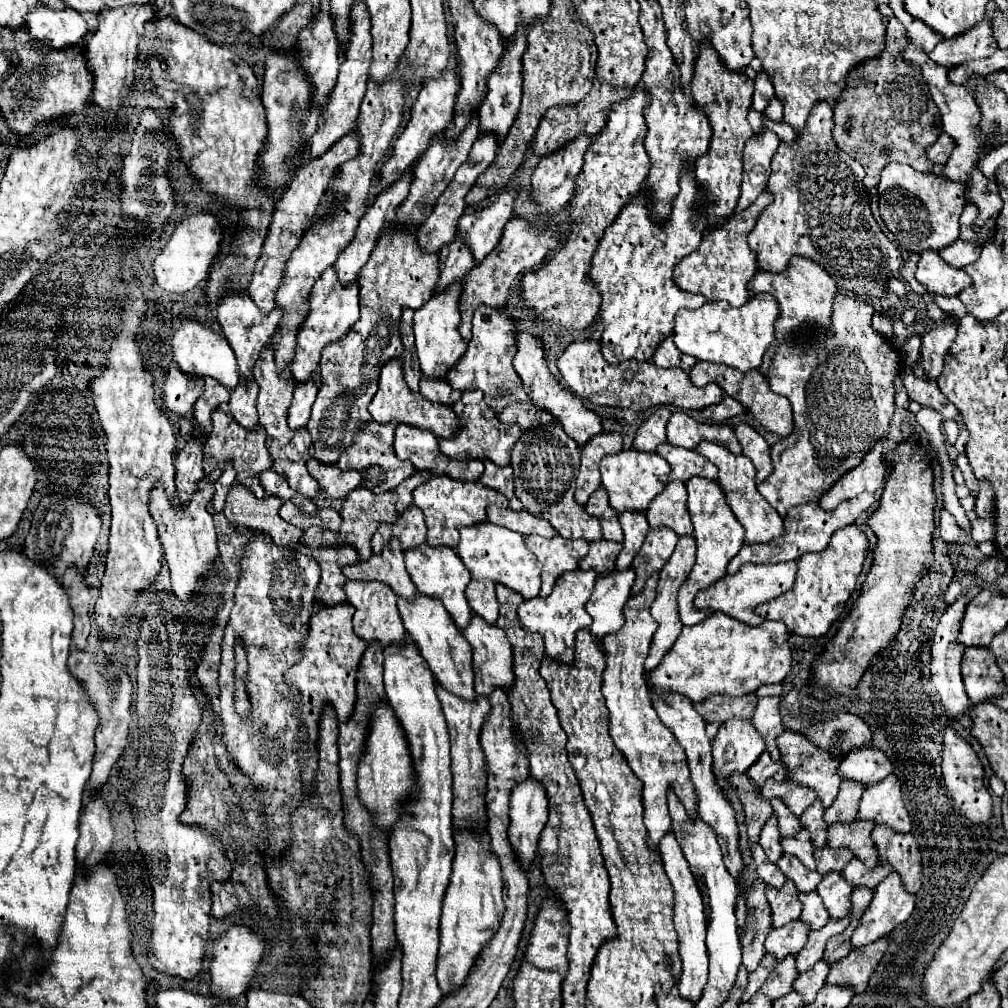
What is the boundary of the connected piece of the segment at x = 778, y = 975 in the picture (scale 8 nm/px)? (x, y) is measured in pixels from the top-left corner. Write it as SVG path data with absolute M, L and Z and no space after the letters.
M787 956L775 966L775 970L771 972L771 976L761 986L759 992L765 994L769 1000L777 1000L793 990L793 982L795 982L797 974L799 972L795 970L795 956Z

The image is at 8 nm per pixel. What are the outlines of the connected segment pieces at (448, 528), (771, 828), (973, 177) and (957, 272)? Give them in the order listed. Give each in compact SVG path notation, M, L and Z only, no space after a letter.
M439 474L439 476L431 476L427 482L423 482L421 486L417 486L413 490L413 502L415 506L419 506L425 514L425 522L427 522L427 542L431 546L457 546L457 528L459 526L471 526L477 522L485 522L487 514L485 508L489 504L497 504L507 508L509 500L505 494L499 494L493 488L483 486L481 482L465 482L465 480L455 480L451 476Z
M771 816L767 822L765 822L765 826L763 826L763 830L761 830L761 840L759 840L759 844L763 846L763 850L765 850L765 854L767 854L767 860L769 862L777 862L779 858L781 858L781 854L783 854L783 850L781 850L781 846L779 846L779 828L777 828L777 822L775 822L775 816Z
M975 166L975 170L969 172L967 186L969 186L975 206L979 208L979 216L991 218L991 216L999 214L999 210L1003 207L1003 201L999 196L997 184L983 177L977 166Z
M931 248L921 254L915 278L927 290L947 296L957 296L963 288L971 286L971 276L965 270L947 266L947 262L943 262L939 252Z

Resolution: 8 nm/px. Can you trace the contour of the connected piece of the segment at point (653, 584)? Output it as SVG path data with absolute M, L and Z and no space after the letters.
M651 574L645 588L631 596L627 606L623 608L625 624L619 632L603 636L603 648L607 652L607 668L603 672L603 696L607 700L607 708L611 712L609 734L615 740L615 746L623 752L633 774L643 782L643 806L645 806L645 826L649 830L649 840L655 850L659 850L661 838L671 830L671 816L667 810L667 792L673 790L681 804L687 810L689 818L697 818L697 794L693 790L685 752L671 734L667 726L661 724L657 712L653 710L647 684L645 684L645 668L643 662L649 654L651 636L657 630L657 622L649 614L649 606L655 600L657 590L657 574Z

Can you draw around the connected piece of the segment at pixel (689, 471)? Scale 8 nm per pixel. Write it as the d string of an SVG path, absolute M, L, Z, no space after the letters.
M669 442L661 444L657 448L661 458L665 458L671 464L671 474L662 476L661 481L667 484L674 480L689 480L691 476L705 476L705 478L715 478L717 476L717 466L707 460L705 456L697 454L695 450L679 448Z

